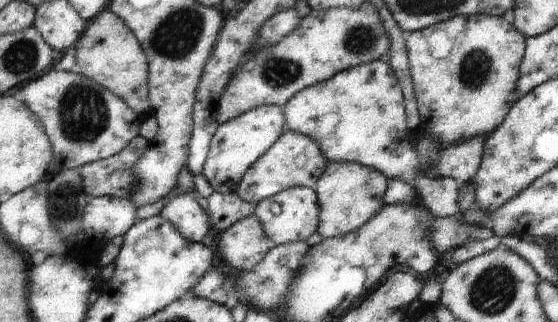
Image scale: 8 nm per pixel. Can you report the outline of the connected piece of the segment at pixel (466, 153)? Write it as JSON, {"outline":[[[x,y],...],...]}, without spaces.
{"outline":[[[476,137],[439,150],[432,178],[455,178],[461,184],[472,182],[484,154],[484,141],[484,137]]]}

